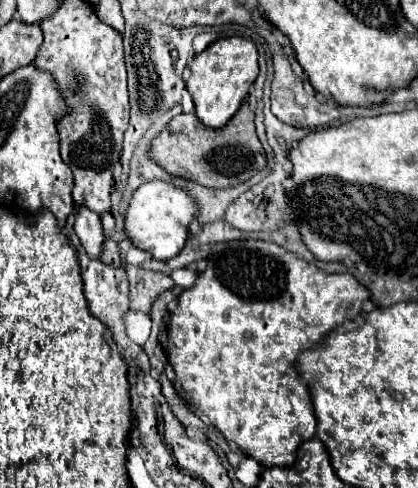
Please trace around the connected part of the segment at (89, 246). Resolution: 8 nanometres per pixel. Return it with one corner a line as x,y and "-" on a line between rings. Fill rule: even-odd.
82,206
78,210
74,230
76,230
76,236
80,238
86,254
90,258
100,258
102,252
104,252
104,242
106,242
100,216
96,212
92,212
92,210

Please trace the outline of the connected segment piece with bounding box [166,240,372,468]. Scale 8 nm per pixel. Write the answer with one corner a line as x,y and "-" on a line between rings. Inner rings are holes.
238,240
238,242
218,242
216,246
212,246
212,254
208,256
208,268
198,276
196,284
188,290
182,292
182,296
178,298
178,306
174,310
174,314
170,316
170,326
168,326
168,350
166,350
166,358
168,364
174,368
176,374
176,382
182,388
184,394
188,394
198,412
208,416
212,426
224,434
224,438
232,444
236,444
246,456
258,460
262,466
272,468
272,466
282,466
288,468
290,464
294,464
296,456
298,456
298,448
302,446
302,442
310,440
316,436
316,426
318,420
314,416
314,406
312,406
312,396
310,396
310,388
308,384
300,378
298,370
296,370
296,362
302,356
304,350
310,350
312,346
320,344
336,326
340,326
344,320
356,320
358,316
364,314
362,304
368,302
370,290
360,284
352,274
326,274
322,270
318,270
314,264
304,262
302,258
294,256
292,252
286,252
284,248
272,244
272,242
264,242
264,240

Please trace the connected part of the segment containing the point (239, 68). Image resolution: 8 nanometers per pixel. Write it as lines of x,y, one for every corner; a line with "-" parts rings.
222,38
212,42
204,52
196,54
188,68
192,76
186,82
186,88
192,94
196,116
208,128
222,128
236,114
248,94
250,84
258,76
258,50
256,44
248,38

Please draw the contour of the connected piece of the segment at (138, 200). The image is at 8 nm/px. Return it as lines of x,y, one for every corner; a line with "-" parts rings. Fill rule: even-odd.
152,180
142,184
128,206
126,212
126,234
134,242
134,246
150,252
158,260
170,260
174,258
188,240
188,228
190,222
198,218
200,204
194,200
194,194
190,190
178,188
172,182

